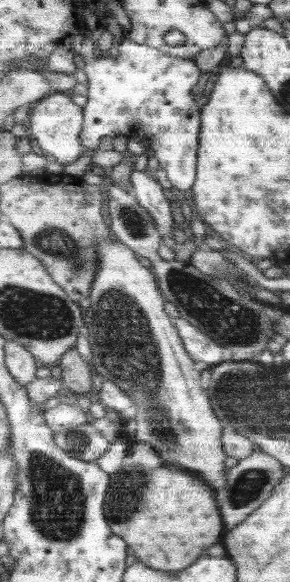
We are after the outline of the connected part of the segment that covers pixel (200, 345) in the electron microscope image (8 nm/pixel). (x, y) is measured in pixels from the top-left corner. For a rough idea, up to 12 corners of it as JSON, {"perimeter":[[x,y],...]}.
{"perimeter":[[186,319],[175,329],[194,361],[213,366],[227,350]]}

